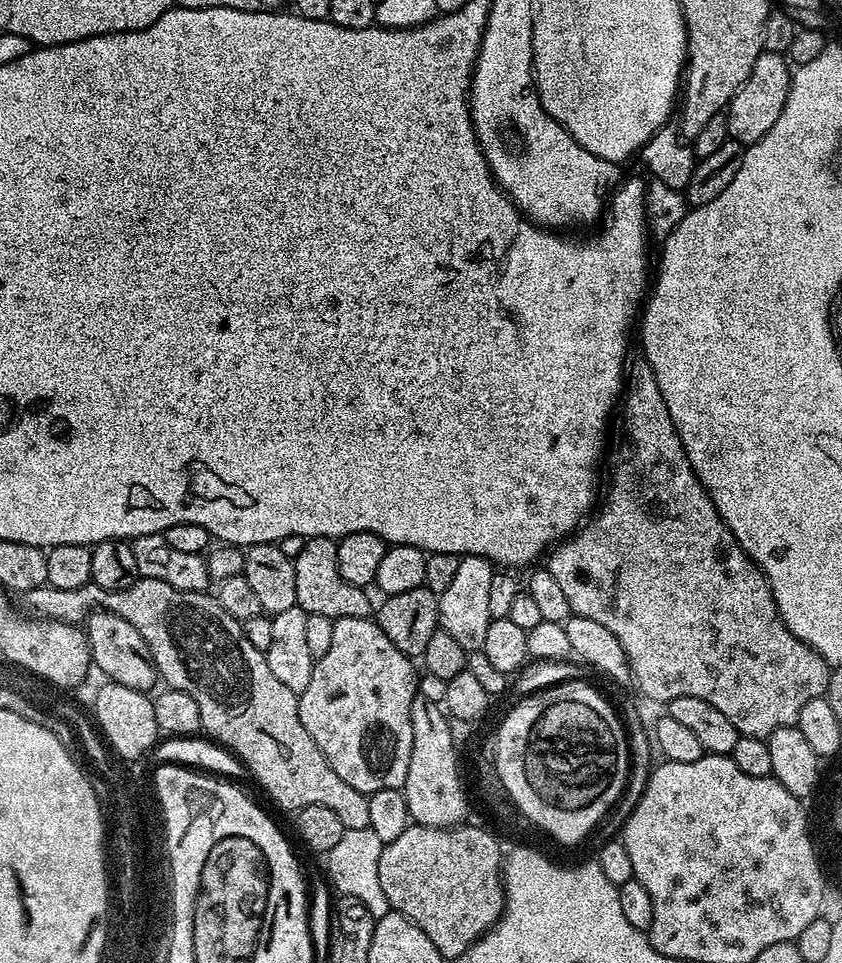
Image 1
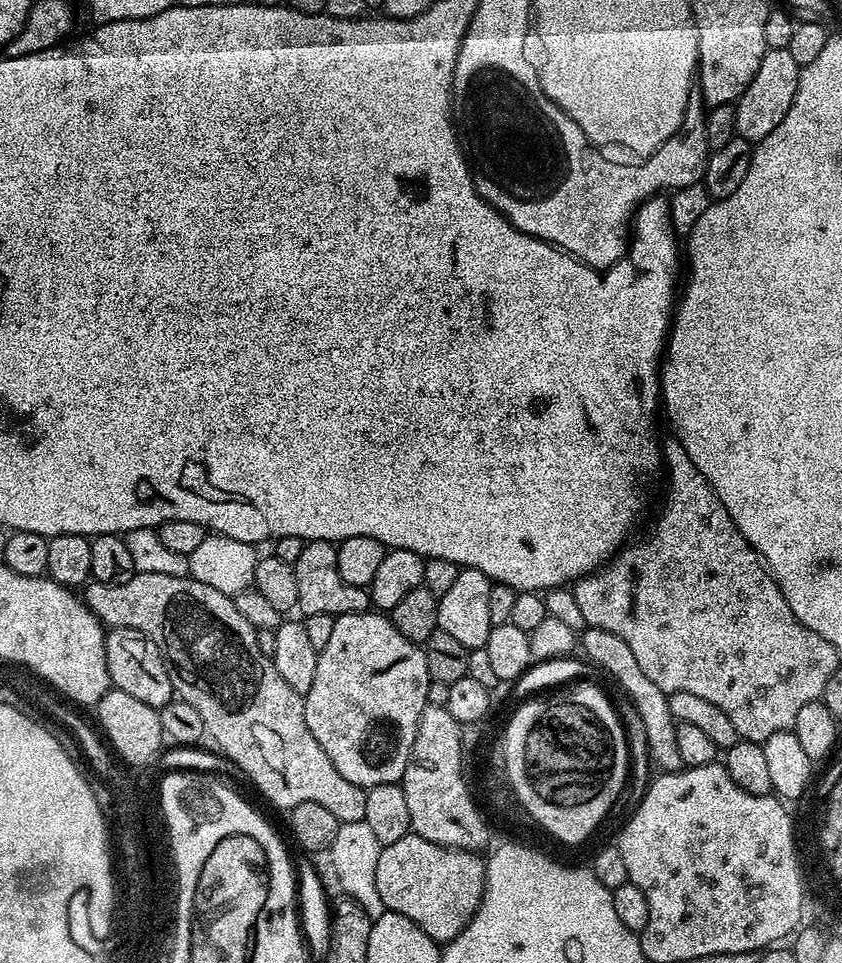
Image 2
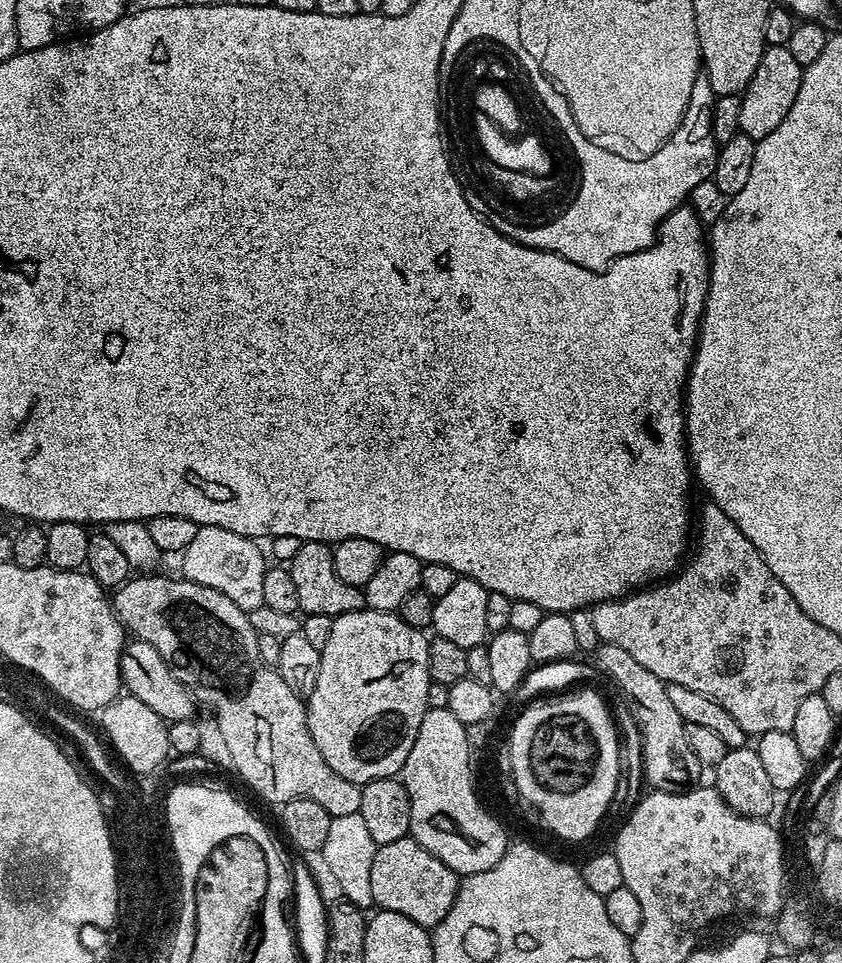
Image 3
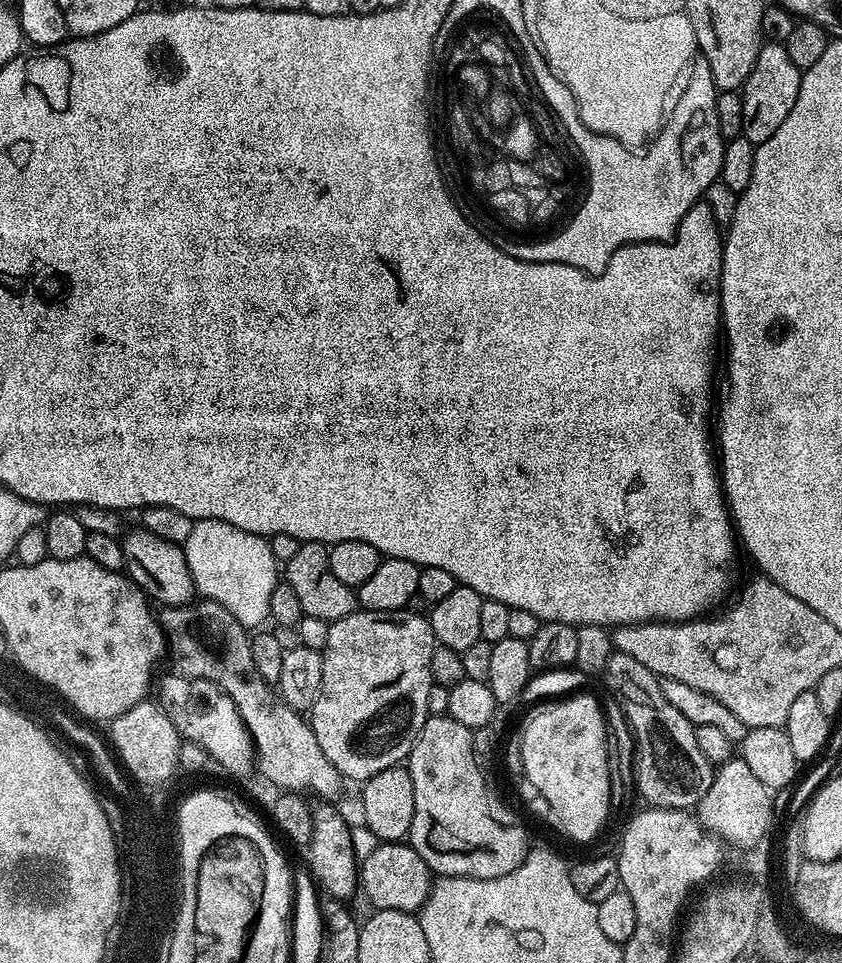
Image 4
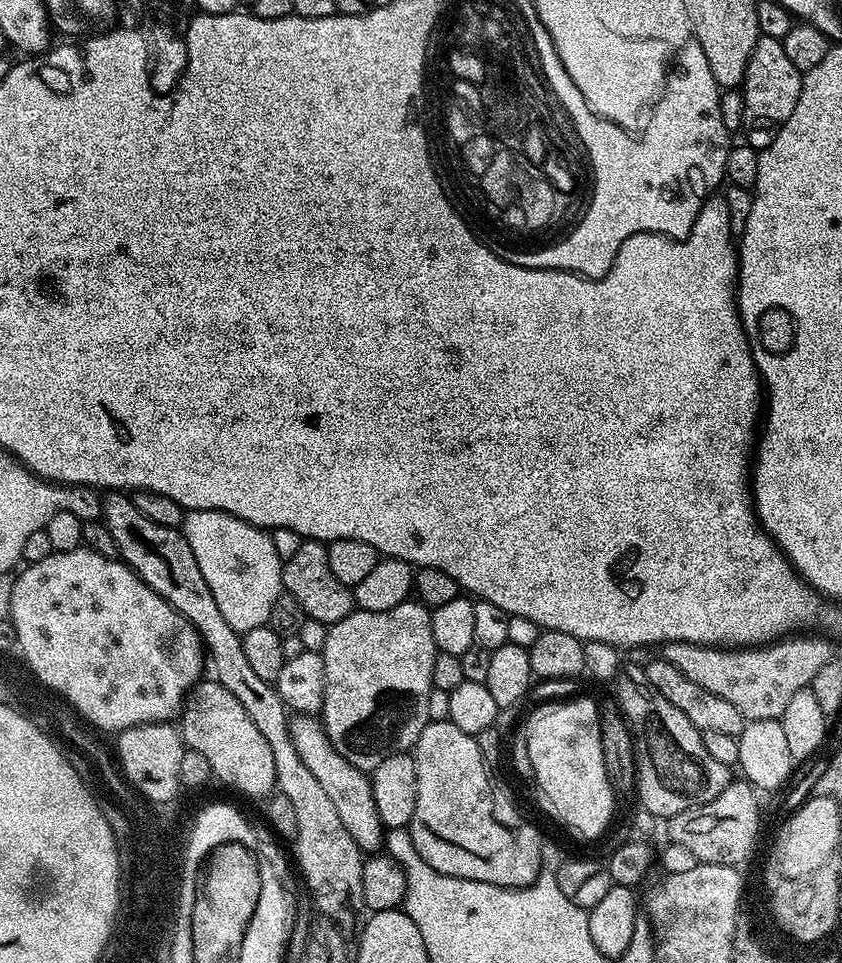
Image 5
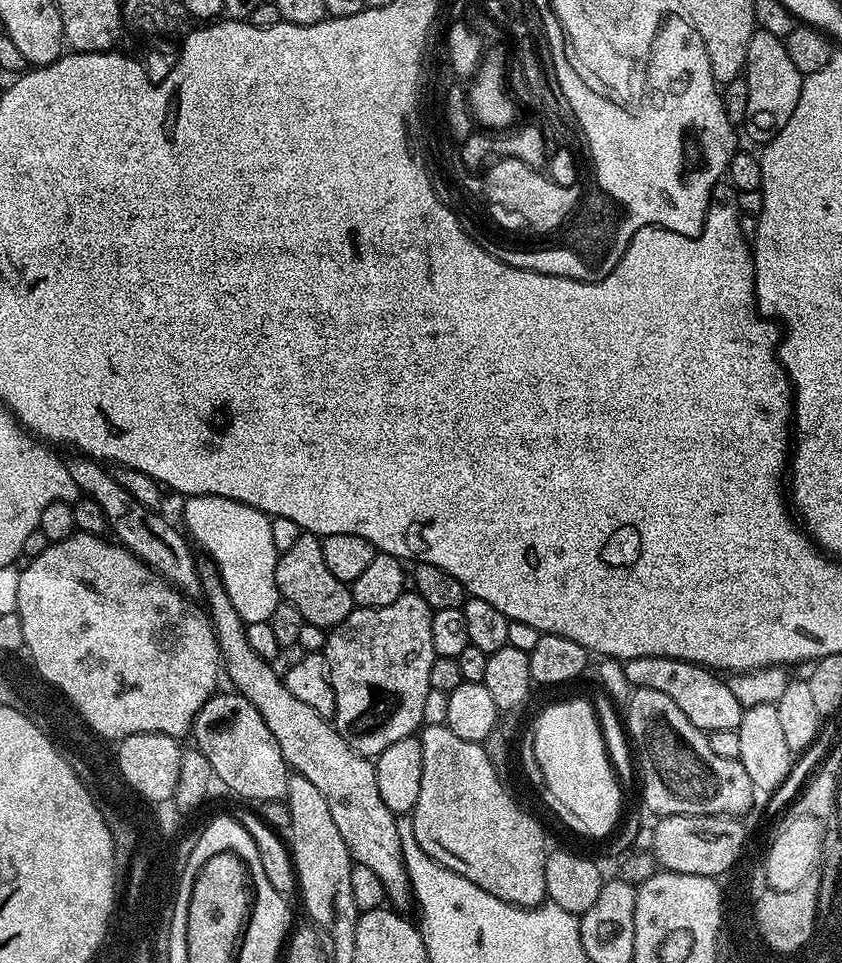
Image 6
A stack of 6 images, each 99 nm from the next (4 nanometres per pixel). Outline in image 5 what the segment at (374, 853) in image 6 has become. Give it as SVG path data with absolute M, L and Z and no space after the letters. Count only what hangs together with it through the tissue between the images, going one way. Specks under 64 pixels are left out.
M296 714L291 717L288 730L292 735L294 750L298 750L298 758L306 762L310 774L318 778L322 790L334 802L334 810L338 810L338 818L342 818L342 826L350 830L350 838L358 842L361 850L376 850L385 843L386 827L380 820L372 794L372 782L369 773L365 769L354 766L334 750L330 738L324 733L324 725L316 716Z

